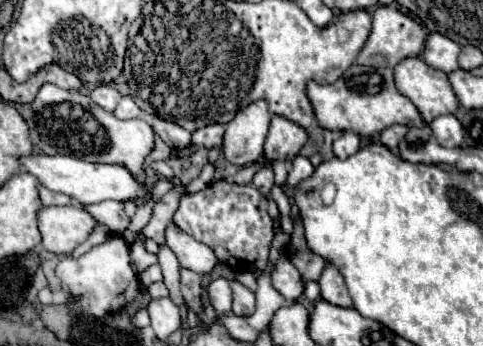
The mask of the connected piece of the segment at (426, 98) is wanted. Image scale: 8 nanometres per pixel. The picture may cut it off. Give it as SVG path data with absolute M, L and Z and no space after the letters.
M405 58L401 60L395 68L393 68L393 76L395 76L395 86L397 90L407 96L415 108L419 110L421 118L431 124L433 118L441 116L441 114L455 114L457 112L457 96L447 80L447 74L441 72L441 70L433 70L431 66L427 66L421 58Z

